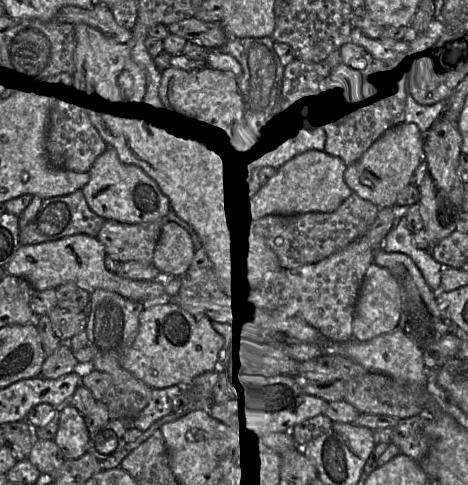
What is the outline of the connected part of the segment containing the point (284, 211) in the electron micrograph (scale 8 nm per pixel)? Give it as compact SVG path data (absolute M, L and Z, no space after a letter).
M309 151L295 157L267 181L259 198L250 204L251 211L264 220L271 215L295 215L311 212L331 213L353 194L344 180L347 165L325 151Z

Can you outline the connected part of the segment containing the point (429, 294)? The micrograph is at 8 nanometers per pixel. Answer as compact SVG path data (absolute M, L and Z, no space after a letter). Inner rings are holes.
M378 249L374 255L374 264L387 269L395 278L399 289L398 328L421 350L440 340L452 331L452 323L440 311L436 302L436 292L430 289L421 271L413 260L403 253L387 253Z

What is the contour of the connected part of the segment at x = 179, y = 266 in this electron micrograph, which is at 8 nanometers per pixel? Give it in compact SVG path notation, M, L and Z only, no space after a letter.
M165 223L160 231L150 264L157 272L157 278L183 277L192 257L192 242L185 231L174 223Z

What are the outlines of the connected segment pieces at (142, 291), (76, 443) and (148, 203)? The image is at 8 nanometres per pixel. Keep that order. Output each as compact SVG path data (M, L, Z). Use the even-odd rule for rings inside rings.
M76 234L40 244L21 245L5 266L4 275L9 274L26 280L34 291L56 289L62 284L73 283L88 290L89 293L95 289L102 289L141 304L161 300L159 283L118 277L106 270L105 256L104 247L97 238Z
M69 404L56 409L59 412L59 423L54 442L62 459L76 459L87 452L89 430L84 417Z
M107 148L92 164L89 181L81 189L89 209L105 221L141 224L159 221L170 210L167 198L141 168L122 163L116 151Z

